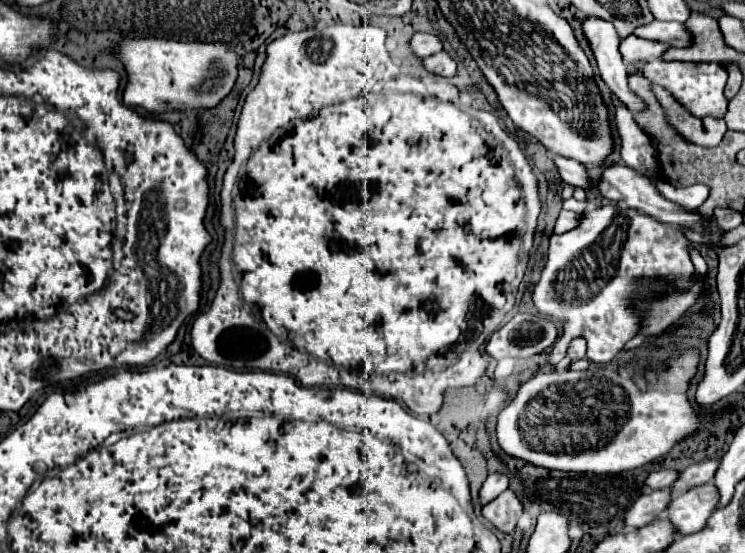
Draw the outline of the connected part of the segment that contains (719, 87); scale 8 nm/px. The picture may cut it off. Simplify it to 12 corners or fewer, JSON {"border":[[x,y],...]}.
{"border":[[717,63],[644,64],[692,116],[724,118],[727,71]]}

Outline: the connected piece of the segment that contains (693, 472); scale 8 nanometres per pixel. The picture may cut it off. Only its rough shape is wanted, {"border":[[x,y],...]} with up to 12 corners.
{"border":[[704,460],[678,474],[670,492],[682,494],[712,482],[718,460]]}

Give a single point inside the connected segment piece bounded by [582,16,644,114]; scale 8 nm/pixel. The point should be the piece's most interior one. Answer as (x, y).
(601, 36)

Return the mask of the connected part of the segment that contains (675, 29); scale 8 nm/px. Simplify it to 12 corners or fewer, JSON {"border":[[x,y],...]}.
{"border":[[680,22],[642,24],[634,36],[684,48],[690,34]]}

